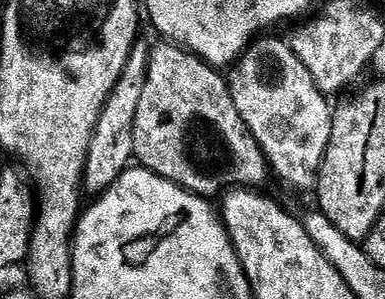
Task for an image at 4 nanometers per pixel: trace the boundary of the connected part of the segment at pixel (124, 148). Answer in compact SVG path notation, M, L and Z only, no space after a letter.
M144 40L136 42L131 50L130 58L127 60L127 66L119 76L119 80L99 116L98 126L95 127L95 132L91 138L82 181L83 191L87 195L89 192L89 197L101 196L110 186L114 186L114 182L118 182L118 178L130 167L134 158L134 117L137 114L139 99L142 98L144 86L146 86L151 49L151 45L144 43Z

